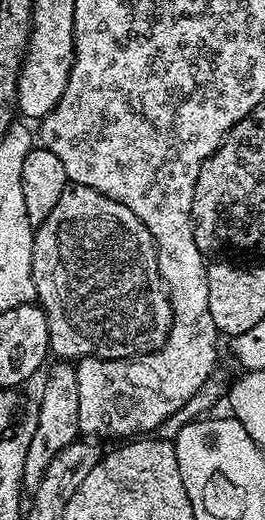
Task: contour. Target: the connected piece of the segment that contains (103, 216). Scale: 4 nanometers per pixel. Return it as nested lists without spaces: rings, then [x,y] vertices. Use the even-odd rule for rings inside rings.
[[[67,183],[64,194],[60,194],[60,202],[52,206],[52,214],[44,218],[34,228],[34,245],[32,246],[32,278],[34,279],[34,294],[37,303],[41,304],[44,314],[48,318],[48,334],[50,335],[50,352],[59,361],[77,362],[86,356],[98,356],[101,360],[128,360],[132,356],[143,356],[149,352],[157,352],[164,346],[164,342],[170,333],[172,326],[172,306],[170,305],[170,294],[166,290],[166,284],[162,280],[162,275],[158,273],[158,247],[154,245],[152,234],[120,202],[92,190],[88,186]]]

